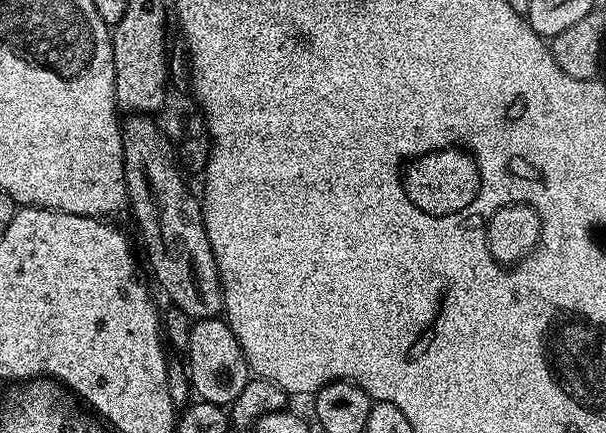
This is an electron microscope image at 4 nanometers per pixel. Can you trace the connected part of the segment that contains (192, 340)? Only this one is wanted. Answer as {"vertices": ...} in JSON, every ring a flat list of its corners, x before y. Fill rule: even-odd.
{"vertices":[[222,318,194,320,190,326,184,356,193,395,199,401,221,406,233,405,234,400,240,398,240,390,244,390,252,378,250,367,246,365,246,359,240,350,240,342,236,342,236,334,232,334,230,325]]}

